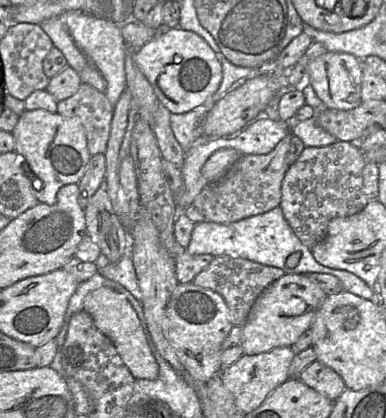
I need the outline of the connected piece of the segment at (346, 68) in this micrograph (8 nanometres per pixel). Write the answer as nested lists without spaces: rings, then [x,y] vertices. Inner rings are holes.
[[[327,51],[312,60],[308,65],[306,79],[313,87],[324,108],[351,110],[362,103],[362,69],[361,60],[349,53]]]

